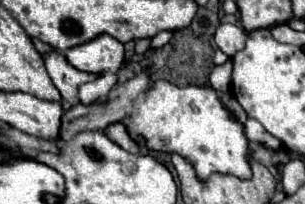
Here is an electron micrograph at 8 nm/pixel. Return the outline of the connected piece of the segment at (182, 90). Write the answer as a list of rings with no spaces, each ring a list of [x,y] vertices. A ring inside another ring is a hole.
[[[156,81],[134,109],[136,111],[132,115],[121,121],[131,137],[144,137],[148,149],[184,155],[194,163],[200,179],[206,179],[212,171],[232,173],[240,179],[248,179],[252,175],[244,127],[230,117],[214,89],[196,85],[176,87],[168,81]]]

